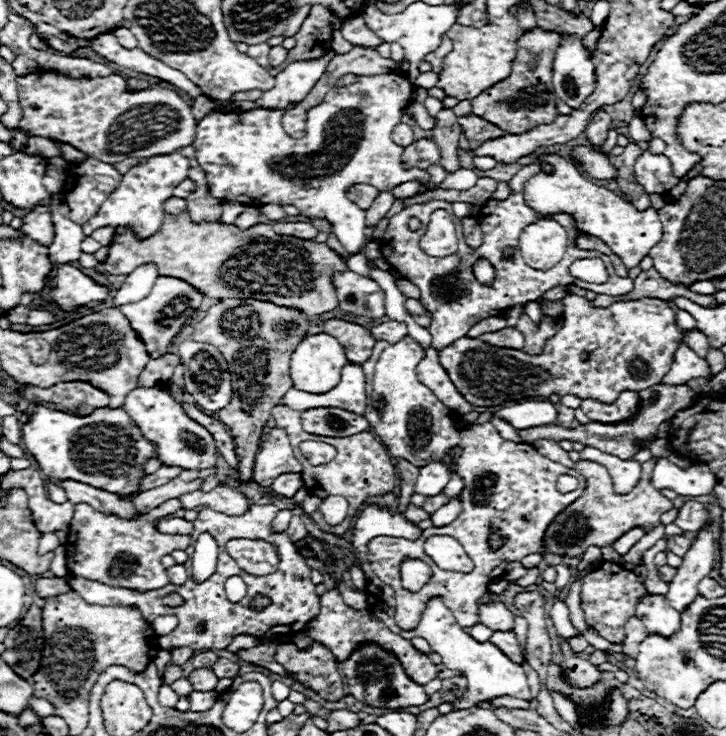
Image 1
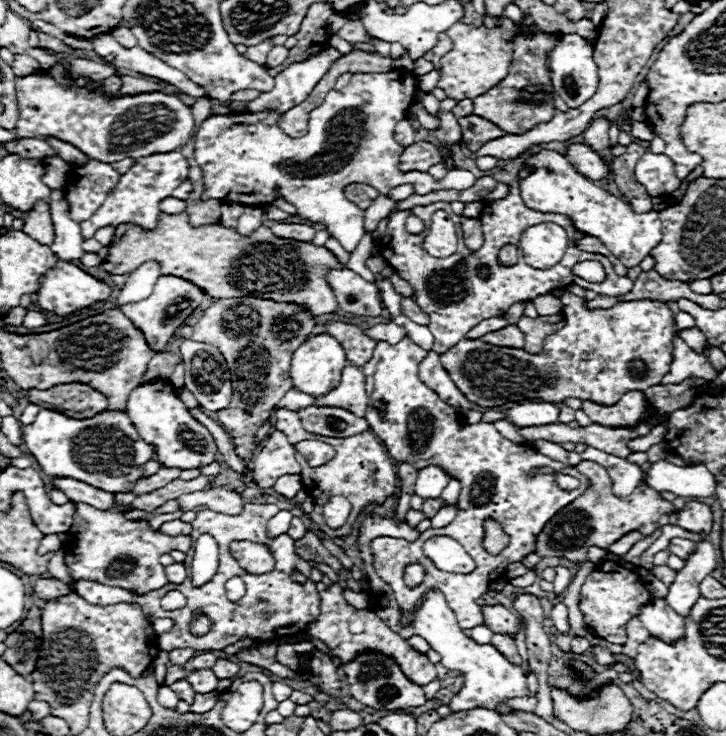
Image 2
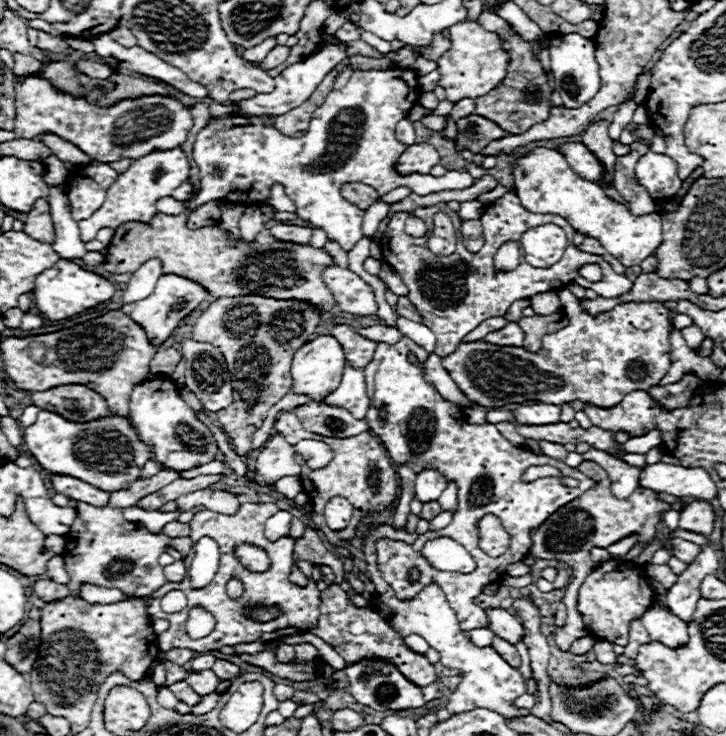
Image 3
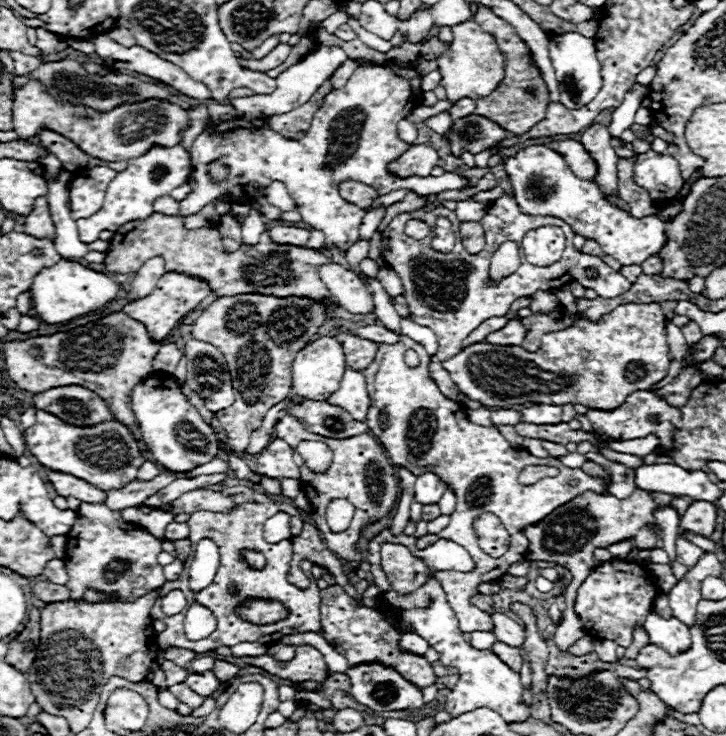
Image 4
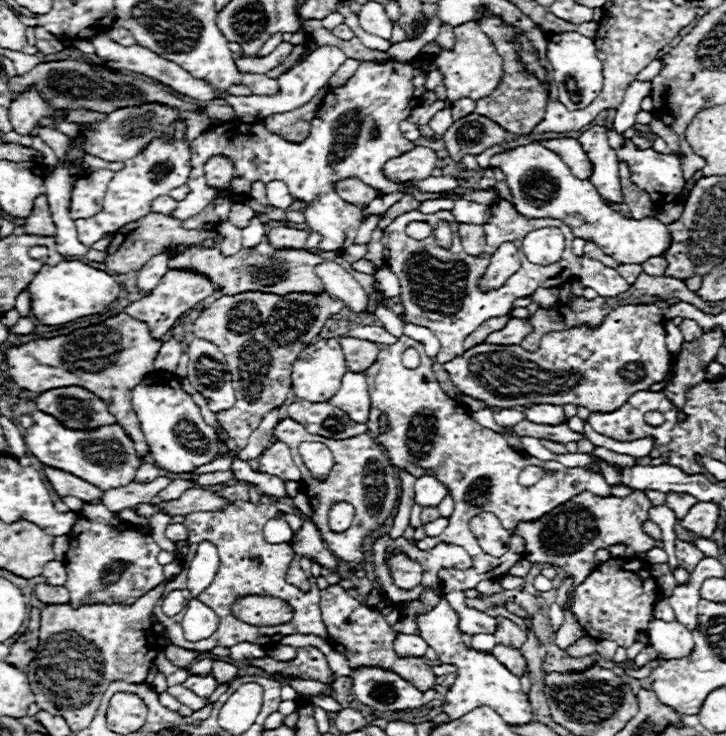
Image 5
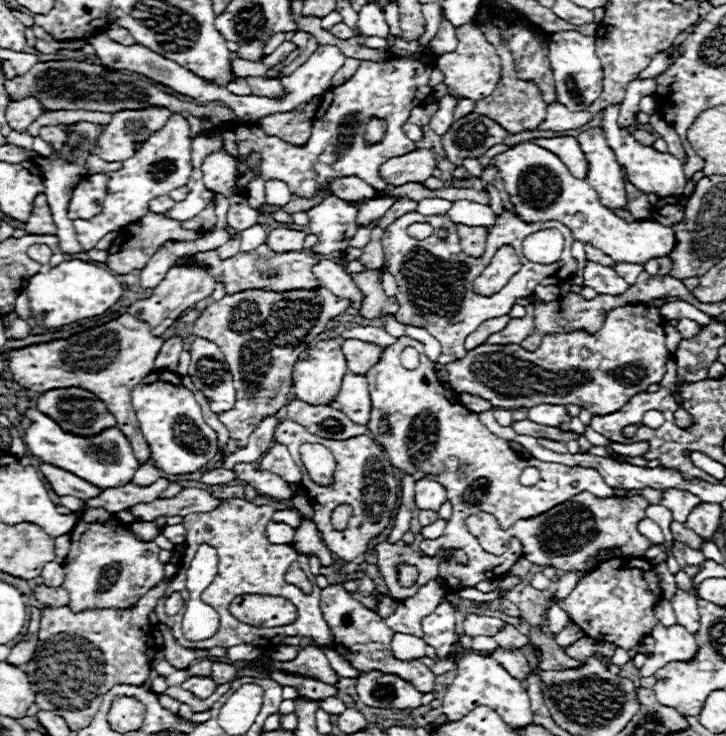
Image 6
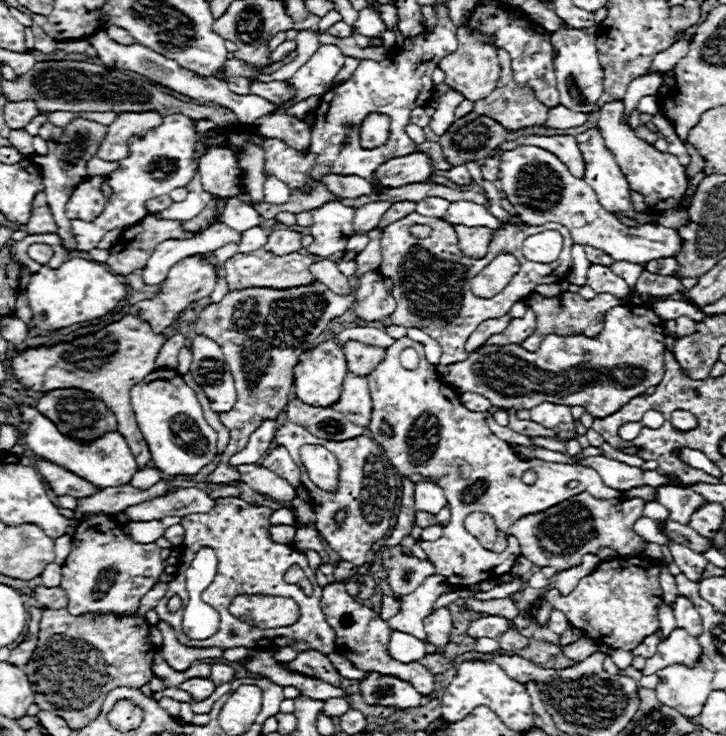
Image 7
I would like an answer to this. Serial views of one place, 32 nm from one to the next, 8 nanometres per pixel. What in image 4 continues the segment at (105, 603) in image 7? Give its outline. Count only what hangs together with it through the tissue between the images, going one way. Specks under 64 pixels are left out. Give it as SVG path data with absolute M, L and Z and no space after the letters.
M82 502L78 508L78 518L66 534L66 540L66 588L70 590L72 600L84 600L86 588L94 588L98 592L116 592L120 602L130 602L166 582L162 566L156 560L162 552L160 542L142 526L124 522L120 512L112 512L104 504Z

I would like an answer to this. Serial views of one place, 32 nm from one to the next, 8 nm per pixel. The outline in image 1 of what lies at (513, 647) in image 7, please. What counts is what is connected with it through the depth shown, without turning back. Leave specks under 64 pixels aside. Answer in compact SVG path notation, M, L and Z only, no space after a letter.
M498 600L492 604L480 604L480 622L494 632L514 630L514 614Z

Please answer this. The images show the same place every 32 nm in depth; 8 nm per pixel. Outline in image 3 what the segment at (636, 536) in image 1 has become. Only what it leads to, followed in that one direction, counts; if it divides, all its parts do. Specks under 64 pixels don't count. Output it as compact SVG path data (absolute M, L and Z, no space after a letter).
M628 536L628 538L624 538L624 540L620 540L620 542L612 544L612 546L608 546L606 550L608 550L614 558L624 558L634 544L636 544L636 536Z

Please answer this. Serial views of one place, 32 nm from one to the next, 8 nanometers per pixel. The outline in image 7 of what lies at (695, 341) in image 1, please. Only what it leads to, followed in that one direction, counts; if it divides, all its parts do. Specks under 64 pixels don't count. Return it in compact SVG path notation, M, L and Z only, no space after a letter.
M682 316L682 318L676 318L676 334L678 336L686 336L690 332L694 332L694 322L688 318L688 316Z

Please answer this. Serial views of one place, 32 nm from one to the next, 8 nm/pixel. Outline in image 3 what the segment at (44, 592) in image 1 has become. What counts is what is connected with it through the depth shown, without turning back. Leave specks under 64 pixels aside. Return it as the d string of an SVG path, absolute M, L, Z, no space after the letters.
M38 580L34 584L34 594L44 602L52 602L52 600L62 600L64 596L68 596L70 590L66 584L56 584L52 580Z

